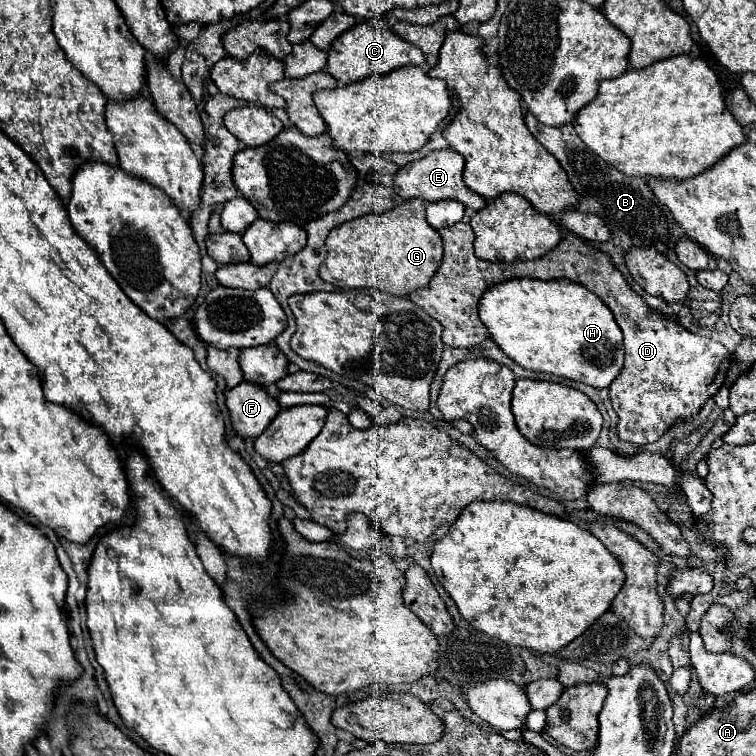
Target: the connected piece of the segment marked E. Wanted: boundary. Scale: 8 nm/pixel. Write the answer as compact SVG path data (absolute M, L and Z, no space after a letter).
M442 149L442 151L432 151L430 155L422 157L420 161L408 163L404 167L400 167L400 171L396 173L394 179L394 189L402 199L426 199L428 203L434 201L442 201L442 199L456 199L460 203L464 203L466 207L478 211L486 205L486 199L474 191L470 191L460 175L460 153L452 151L452 149Z

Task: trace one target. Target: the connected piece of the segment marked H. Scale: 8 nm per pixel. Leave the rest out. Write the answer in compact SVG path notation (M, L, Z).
M512 279L490 287L480 299L480 319L488 327L498 347L518 365L530 371L544 371L572 381L582 381L594 389L610 387L624 363L622 331L604 301L584 285L570 279Z

